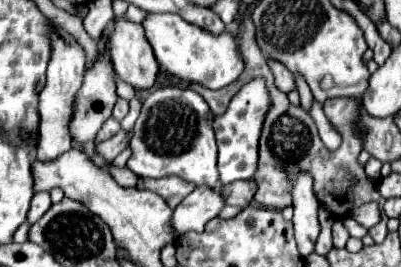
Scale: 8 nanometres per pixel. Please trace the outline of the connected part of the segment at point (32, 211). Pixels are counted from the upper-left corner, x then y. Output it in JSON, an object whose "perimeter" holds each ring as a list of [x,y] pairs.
{"perimeter":[[[39,192],[33,196],[31,200],[31,208],[29,208],[29,214],[27,214],[27,222],[29,224],[35,224],[45,212],[47,208],[52,205],[49,192]]]}

